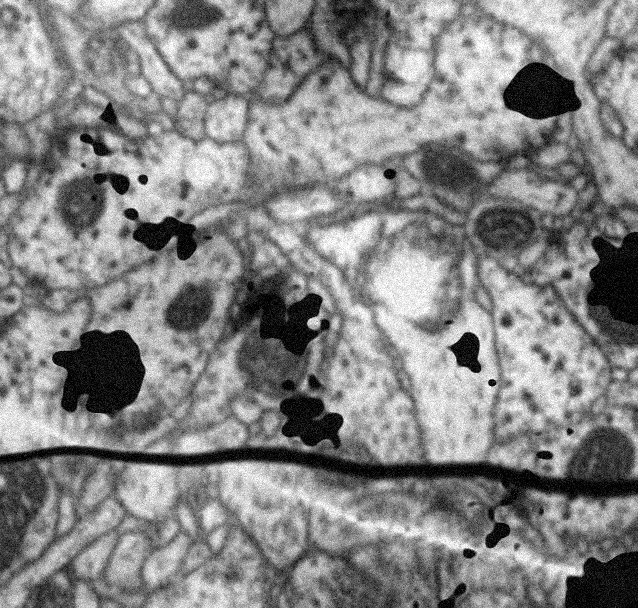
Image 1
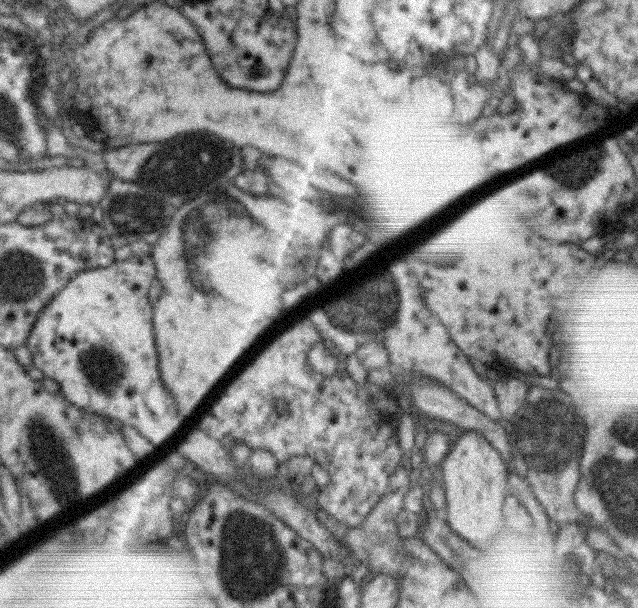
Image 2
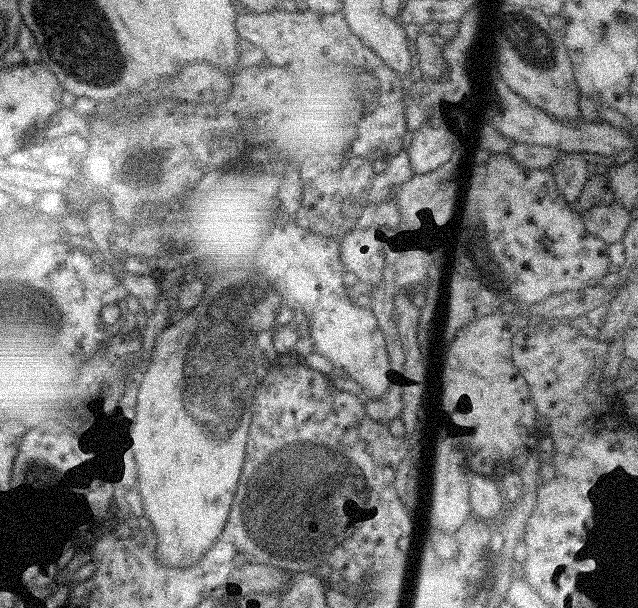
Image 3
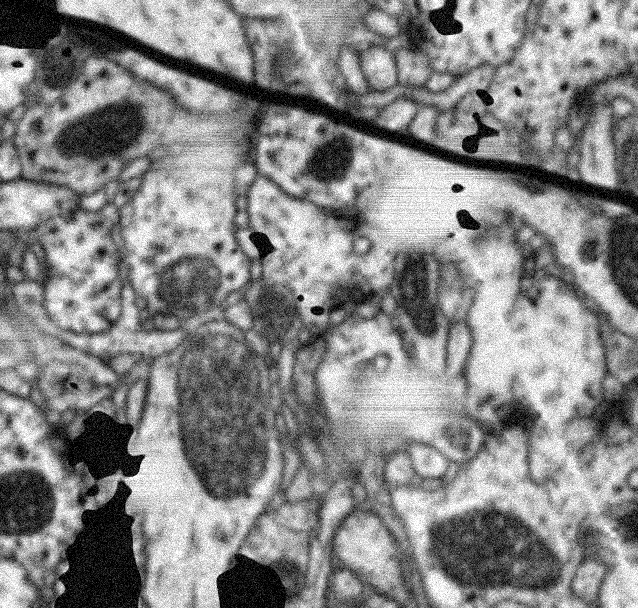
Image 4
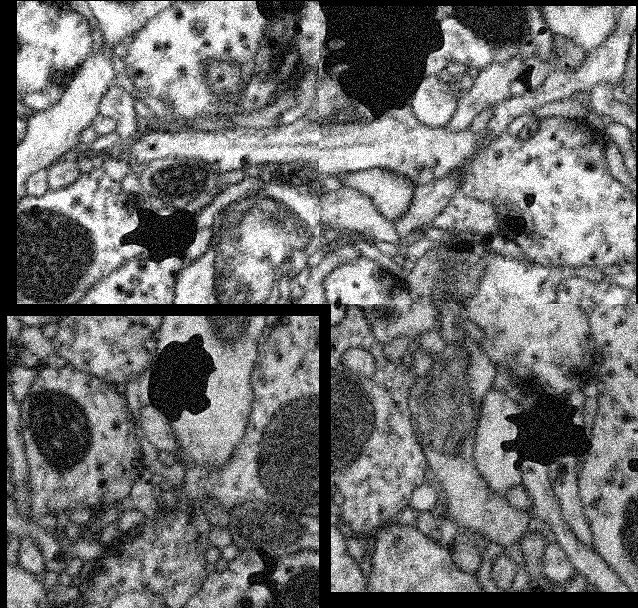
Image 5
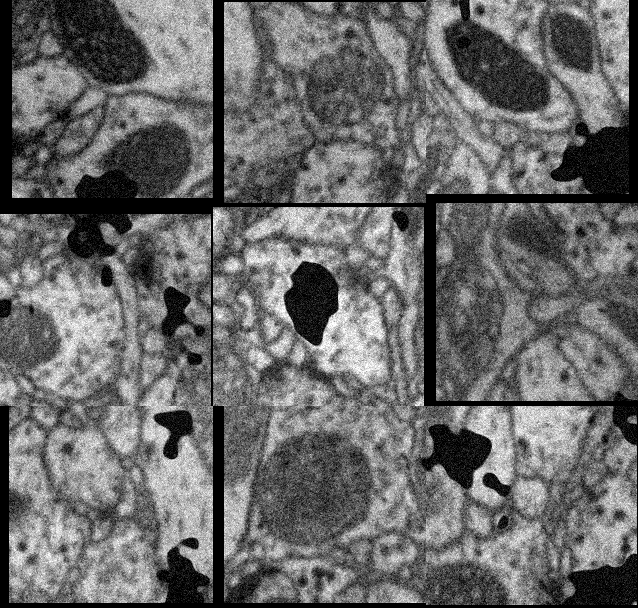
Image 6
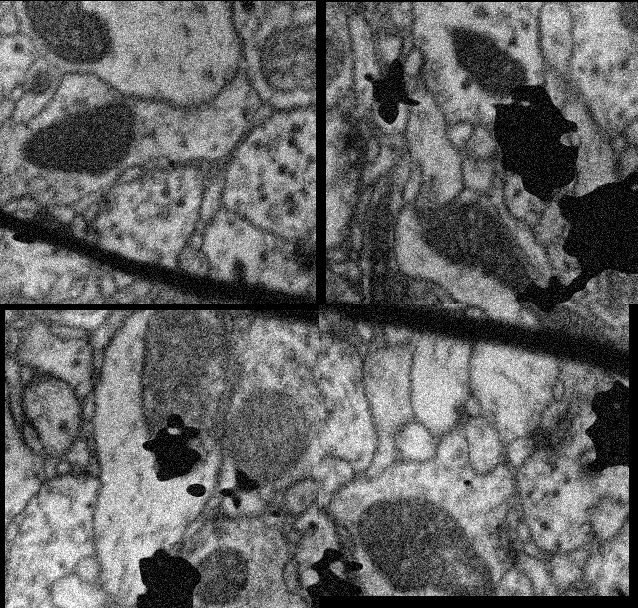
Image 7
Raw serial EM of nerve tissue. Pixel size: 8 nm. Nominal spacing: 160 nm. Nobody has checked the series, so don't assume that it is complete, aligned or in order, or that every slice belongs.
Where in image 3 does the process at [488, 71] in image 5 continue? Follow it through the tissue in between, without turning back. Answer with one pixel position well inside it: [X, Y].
[423, 194]

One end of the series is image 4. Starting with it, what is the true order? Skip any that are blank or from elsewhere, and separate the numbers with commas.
4, 7, 6, 3, 5, 1, 2

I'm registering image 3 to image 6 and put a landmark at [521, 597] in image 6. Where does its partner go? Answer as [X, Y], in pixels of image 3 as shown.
[483, 604]

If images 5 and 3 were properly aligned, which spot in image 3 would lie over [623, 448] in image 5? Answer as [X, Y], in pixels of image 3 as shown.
[565, 514]

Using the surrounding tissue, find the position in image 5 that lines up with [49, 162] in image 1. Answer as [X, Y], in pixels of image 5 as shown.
[610, 155]

